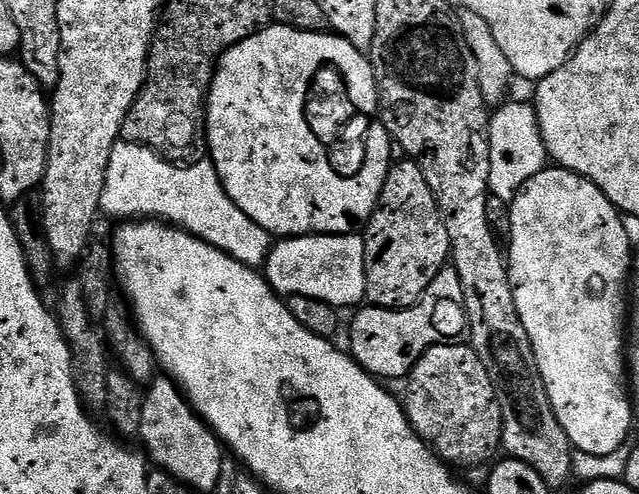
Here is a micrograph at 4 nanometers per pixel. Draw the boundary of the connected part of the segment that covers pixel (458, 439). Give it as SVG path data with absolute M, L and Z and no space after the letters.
M443 344L426 350L408 375L410 387L404 397L406 417L425 441L427 446L447 464L459 462L462 466L478 466L494 453L499 453L502 444L502 413L492 380L484 368L478 353L466 344Z

